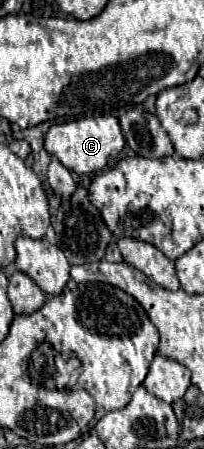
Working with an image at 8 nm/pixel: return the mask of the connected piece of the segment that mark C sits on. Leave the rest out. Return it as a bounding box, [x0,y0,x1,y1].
[44,115,124,175]

